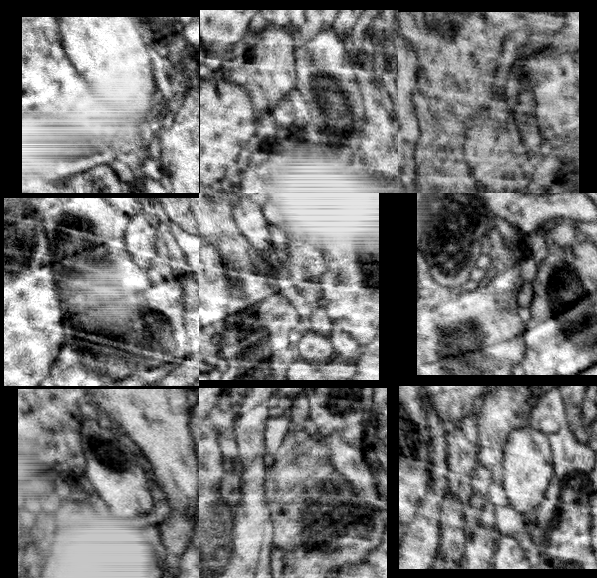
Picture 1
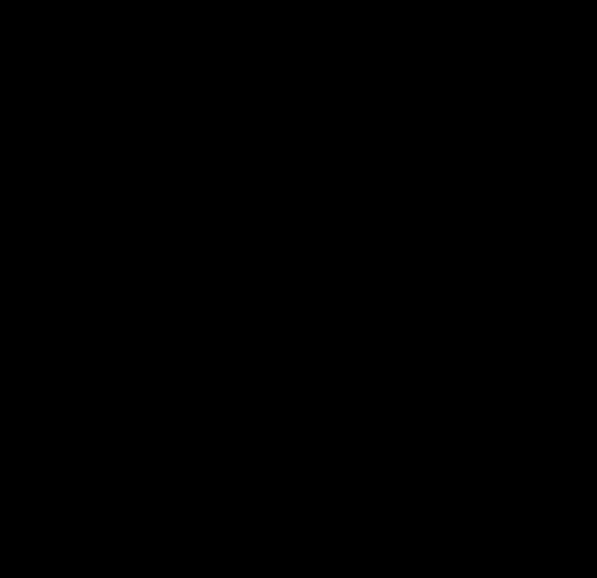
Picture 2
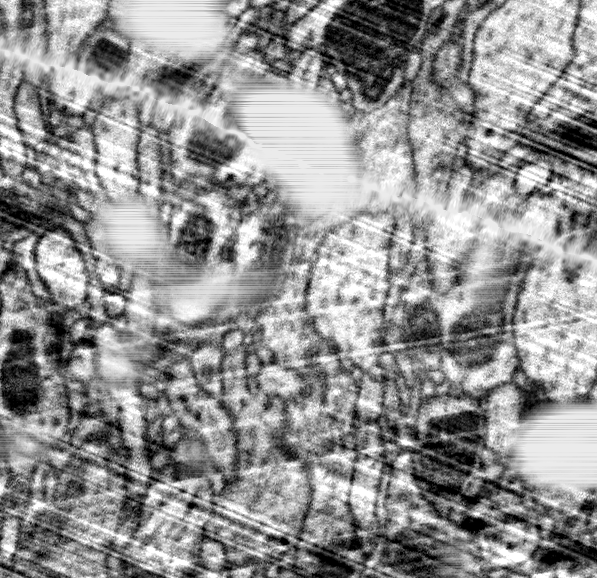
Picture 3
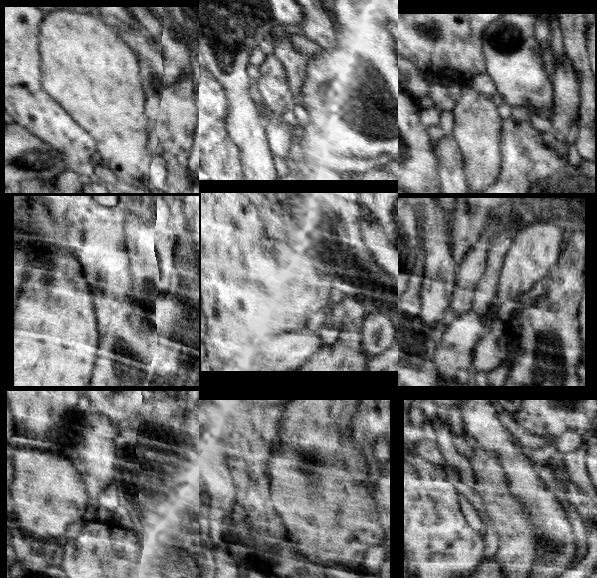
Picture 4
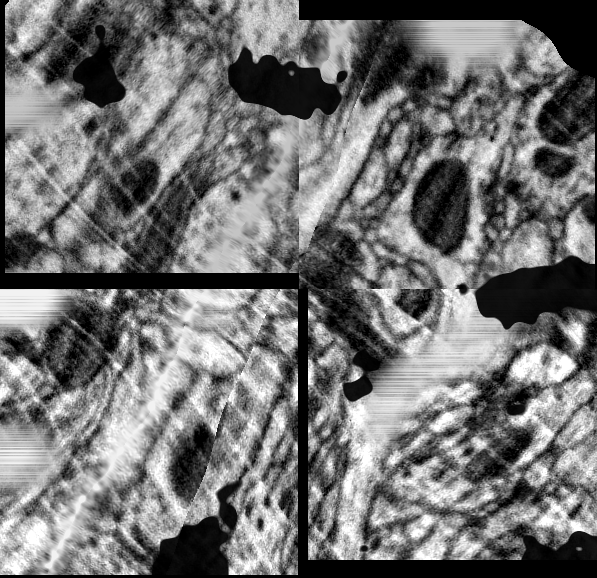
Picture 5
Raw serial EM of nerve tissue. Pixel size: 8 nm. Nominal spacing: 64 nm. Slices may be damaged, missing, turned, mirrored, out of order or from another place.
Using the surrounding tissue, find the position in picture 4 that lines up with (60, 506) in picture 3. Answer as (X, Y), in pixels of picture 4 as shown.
(539, 495)

